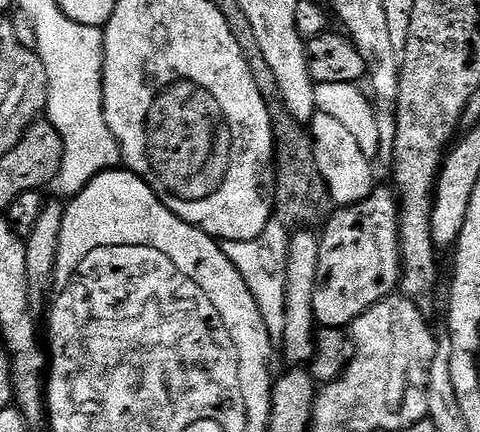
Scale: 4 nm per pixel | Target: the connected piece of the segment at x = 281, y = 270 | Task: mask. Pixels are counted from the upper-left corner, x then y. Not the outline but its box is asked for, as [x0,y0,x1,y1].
[224,220,289,340]

